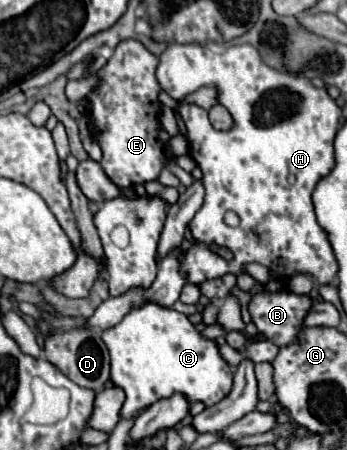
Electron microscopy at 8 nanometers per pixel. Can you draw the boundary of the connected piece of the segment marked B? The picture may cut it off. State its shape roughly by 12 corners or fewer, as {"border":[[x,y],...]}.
{"border":[[260,291],[252,323],[278,347],[298,341],[310,295]]}

